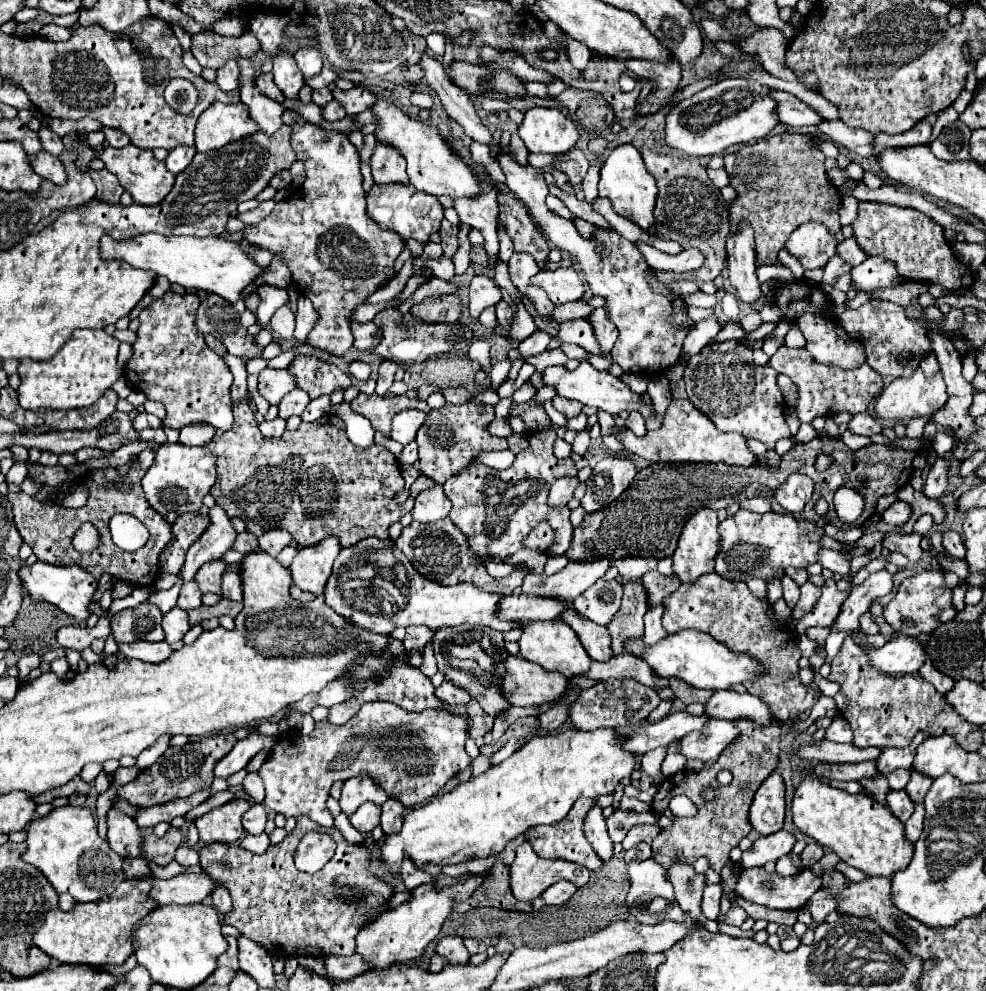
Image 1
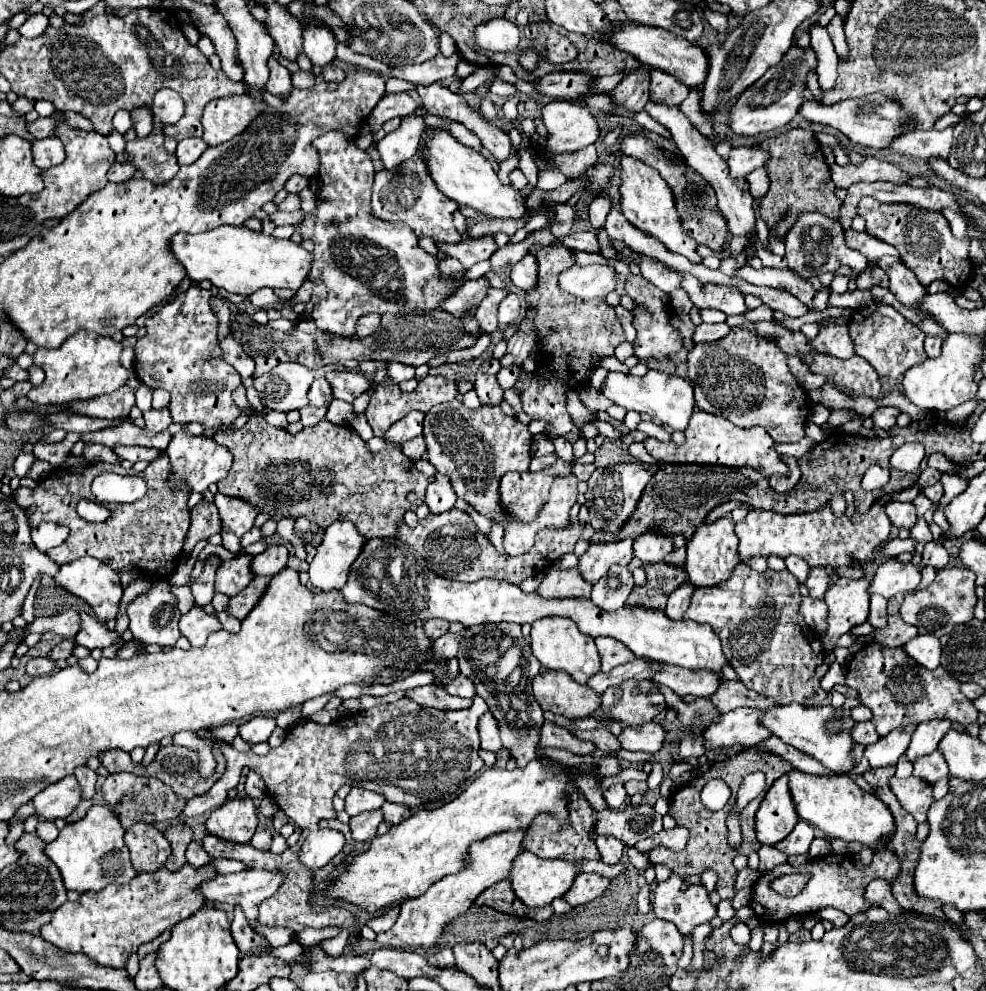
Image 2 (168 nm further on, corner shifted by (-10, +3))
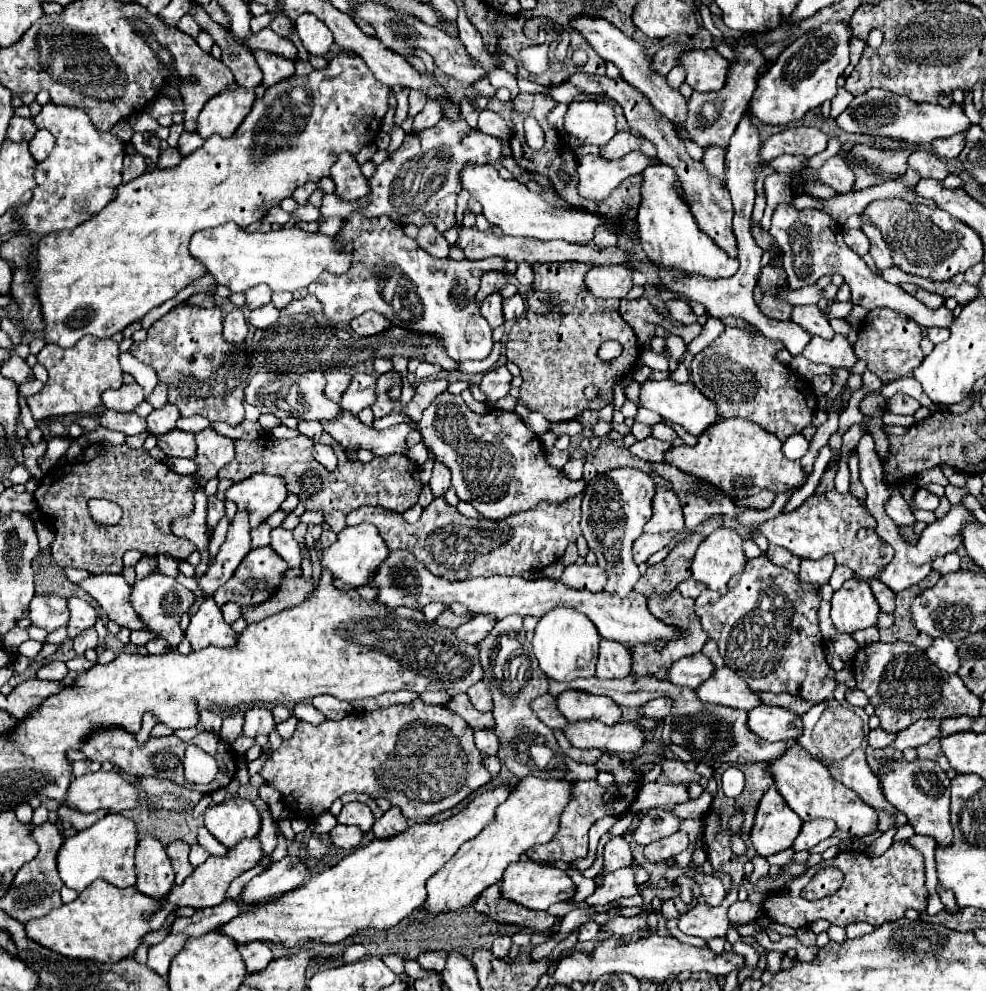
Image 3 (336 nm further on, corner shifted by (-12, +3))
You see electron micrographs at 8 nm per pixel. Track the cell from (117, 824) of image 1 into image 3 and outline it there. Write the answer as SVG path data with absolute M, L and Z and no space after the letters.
M154 836L140 838L136 848L136 888L150 898L164 900L174 886L174 870L168 860L166 848Z

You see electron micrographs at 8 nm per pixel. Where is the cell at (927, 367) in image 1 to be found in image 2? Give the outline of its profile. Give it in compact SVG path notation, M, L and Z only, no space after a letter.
M934 336L934 338L926 338L926 342L924 342L924 350L926 350L926 354L928 354L928 358L938 358L940 356L940 346L942 346L942 340L938 340L938 336Z

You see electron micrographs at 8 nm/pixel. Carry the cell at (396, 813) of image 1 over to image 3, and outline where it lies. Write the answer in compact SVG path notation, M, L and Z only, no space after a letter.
M392 806L390 810L384 812L384 816L380 820L376 820L372 832L374 832L376 840L388 840L388 838L404 832L406 828L408 828L408 820L400 812L400 808Z

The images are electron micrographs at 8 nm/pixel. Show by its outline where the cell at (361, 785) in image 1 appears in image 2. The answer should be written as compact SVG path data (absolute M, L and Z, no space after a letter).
M354 786L348 796L346 796L346 812L350 816L356 816L360 812L368 812L368 810L378 810L382 808L382 804L386 802L384 794L372 792L372 790L364 790Z

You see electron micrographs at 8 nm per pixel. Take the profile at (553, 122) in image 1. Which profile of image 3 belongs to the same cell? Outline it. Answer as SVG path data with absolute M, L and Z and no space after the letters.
M596 100L572 102L564 128L578 136L584 144L606 144L616 134L616 116L610 104Z

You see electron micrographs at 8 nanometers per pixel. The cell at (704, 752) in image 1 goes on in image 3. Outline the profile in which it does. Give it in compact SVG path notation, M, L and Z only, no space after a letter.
M760 706L748 712L748 728L768 742L794 740L802 732L802 720L798 714L780 706Z

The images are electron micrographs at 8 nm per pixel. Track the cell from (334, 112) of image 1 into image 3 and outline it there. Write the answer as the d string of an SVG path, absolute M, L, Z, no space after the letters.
M342 52L332 56L322 70L314 70L308 76L292 76L266 88L264 96L254 100L250 114L234 136L210 136L202 148L184 156L178 166L166 170L156 168L122 184L116 198L96 214L94 220L88 220L74 230L52 232L38 242L38 260L32 274L46 322L44 340L70 348L84 334L110 338L132 322L142 320L152 308L162 306L184 286L206 274L206 268L194 260L188 250L192 234L226 222L248 228L252 222L262 220L272 206L290 198L298 186L330 176L330 168L342 152L358 154L364 146L372 144L386 112L388 86L374 78L372 70L358 54Z

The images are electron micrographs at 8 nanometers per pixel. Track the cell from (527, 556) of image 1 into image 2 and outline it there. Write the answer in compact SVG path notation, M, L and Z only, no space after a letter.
M492 523L489 533L489 540L500 554L507 555L503 547L503 536L503 527L497 523Z

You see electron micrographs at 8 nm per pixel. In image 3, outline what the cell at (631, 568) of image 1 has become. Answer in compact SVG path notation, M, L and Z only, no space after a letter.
M656 486L656 496L652 500L652 518L644 526L644 532L658 534L658 532L682 532L684 530L684 516L678 496L668 490L666 486Z

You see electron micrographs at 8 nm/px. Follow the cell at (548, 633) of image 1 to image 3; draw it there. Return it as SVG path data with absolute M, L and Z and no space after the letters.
M556 606L546 616L538 620L538 626L534 630L532 648L540 662L540 670L558 682L570 682L576 678L592 678L596 656L598 656L598 642L600 634L596 632L596 626L586 620L582 612L576 612L572 608Z

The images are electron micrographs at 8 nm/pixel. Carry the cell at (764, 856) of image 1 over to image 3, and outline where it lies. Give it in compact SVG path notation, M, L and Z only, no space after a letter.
M810 820L810 822L804 822L796 842L794 842L794 850L810 850L814 848L818 842L830 838L832 834L836 832L836 822L834 820Z

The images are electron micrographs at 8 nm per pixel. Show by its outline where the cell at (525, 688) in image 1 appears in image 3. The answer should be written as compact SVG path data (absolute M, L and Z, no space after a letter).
M564 692L556 698L556 706L566 720L598 720L602 724L618 724L620 708L606 696L592 696L586 692Z

